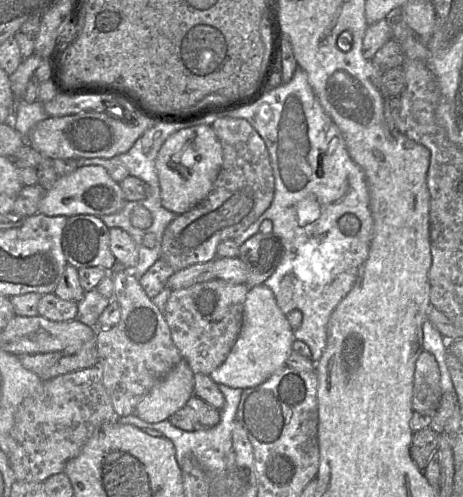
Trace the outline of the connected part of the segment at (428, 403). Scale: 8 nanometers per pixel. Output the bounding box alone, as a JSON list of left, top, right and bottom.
[413,350,441,416]

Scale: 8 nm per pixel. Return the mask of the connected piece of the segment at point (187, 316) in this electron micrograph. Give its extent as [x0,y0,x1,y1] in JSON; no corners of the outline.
[163,279,248,376]

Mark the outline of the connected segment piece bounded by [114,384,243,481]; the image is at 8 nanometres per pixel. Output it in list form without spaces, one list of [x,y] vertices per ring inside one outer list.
[[[218,384],[218,387],[225,397],[225,404],[220,409],[219,423],[213,427],[201,426],[194,431],[186,431],[173,425],[169,418],[159,422],[146,422],[134,414],[123,417],[115,416],[114,418],[122,424],[131,424],[140,429],[152,428],[160,431],[174,444],[177,461],[181,471],[185,459],[195,457],[209,478],[213,481],[219,474],[227,470],[227,455],[233,448],[233,424],[236,420],[237,409],[243,392],[243,389],[241,388],[233,388],[224,384]]]

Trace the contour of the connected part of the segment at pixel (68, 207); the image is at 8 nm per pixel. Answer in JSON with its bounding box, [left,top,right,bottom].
[38,165,126,216]

